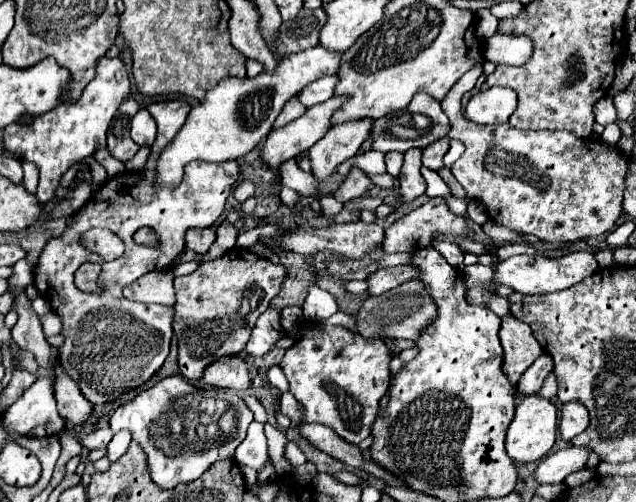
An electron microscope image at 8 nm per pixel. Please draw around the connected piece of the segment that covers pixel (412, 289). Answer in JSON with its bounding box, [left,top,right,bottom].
[356,281,438,339]

